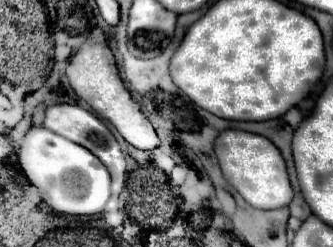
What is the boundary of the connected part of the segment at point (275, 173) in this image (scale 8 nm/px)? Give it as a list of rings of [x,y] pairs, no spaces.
[[[226,129],[214,141],[214,153],[218,165],[222,169],[224,179],[256,209],[280,209],[286,207],[292,197],[292,185],[286,173],[286,163],[280,151],[272,141],[262,135],[240,131],[240,129]]]

